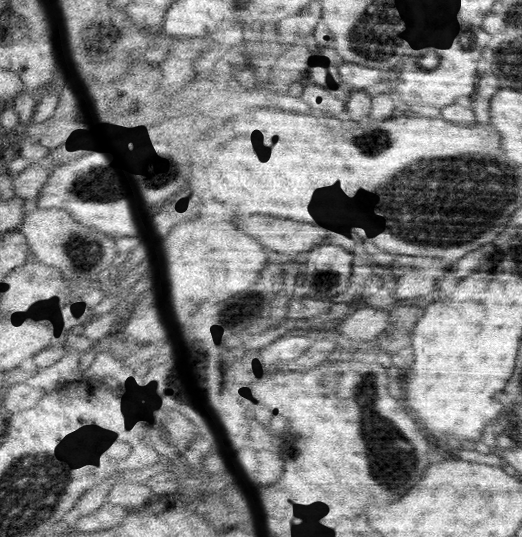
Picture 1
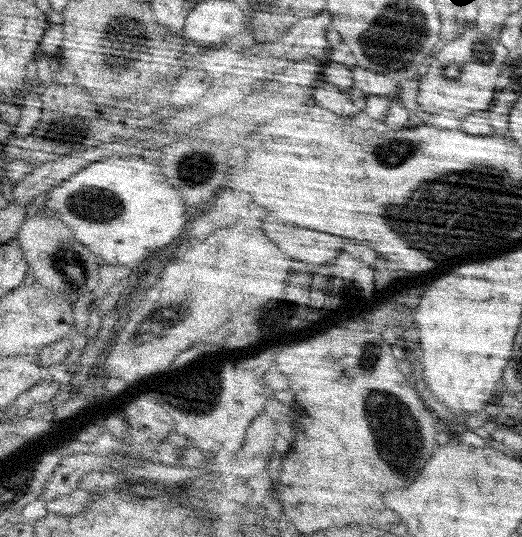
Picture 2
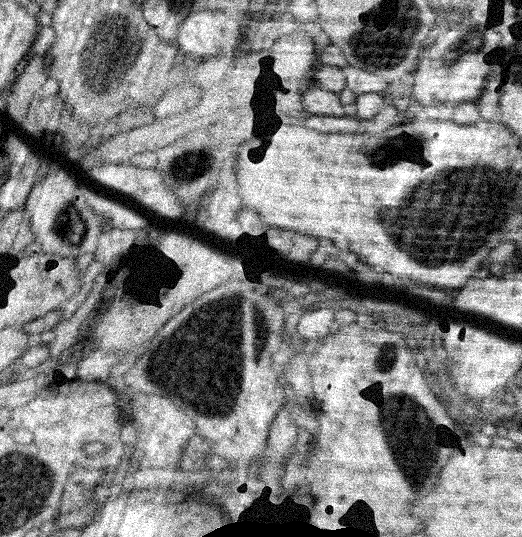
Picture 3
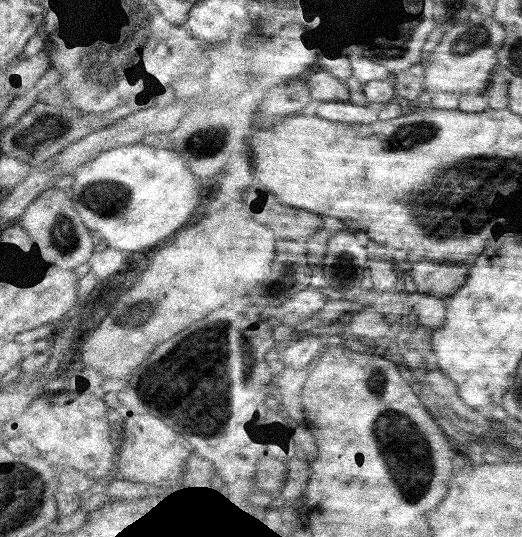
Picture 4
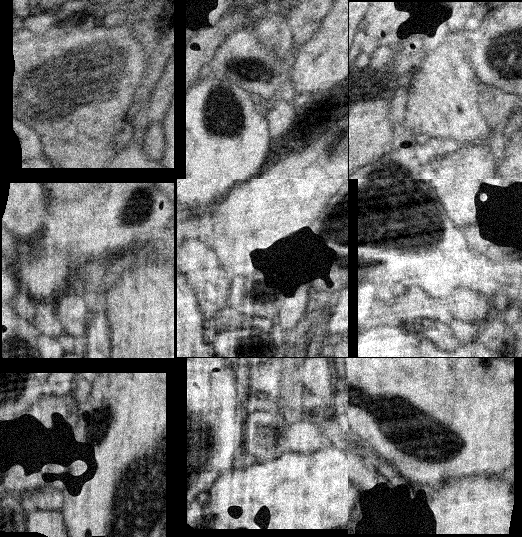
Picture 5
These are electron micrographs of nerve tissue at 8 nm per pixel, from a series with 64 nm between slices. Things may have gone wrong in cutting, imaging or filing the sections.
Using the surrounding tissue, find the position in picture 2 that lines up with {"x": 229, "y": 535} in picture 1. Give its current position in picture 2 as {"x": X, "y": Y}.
{"x": 202, "y": 529}

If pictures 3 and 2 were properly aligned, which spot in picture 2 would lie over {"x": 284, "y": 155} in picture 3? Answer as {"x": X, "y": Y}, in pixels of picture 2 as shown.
{"x": 296, "y": 151}

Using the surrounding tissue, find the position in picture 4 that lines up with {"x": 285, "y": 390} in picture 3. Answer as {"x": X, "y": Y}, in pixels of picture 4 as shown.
{"x": 276, "y": 411}

